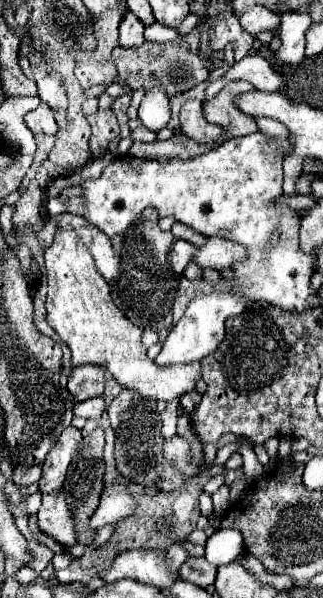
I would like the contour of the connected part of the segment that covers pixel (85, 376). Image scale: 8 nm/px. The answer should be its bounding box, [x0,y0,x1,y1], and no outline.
[67,365,105,403]

